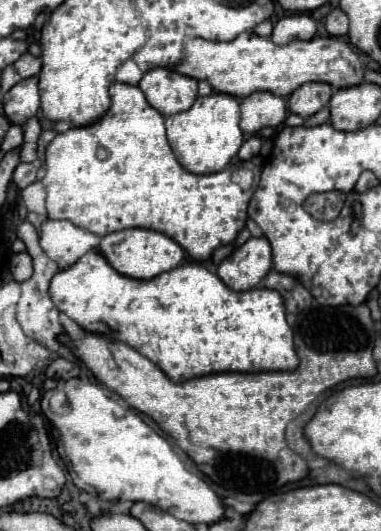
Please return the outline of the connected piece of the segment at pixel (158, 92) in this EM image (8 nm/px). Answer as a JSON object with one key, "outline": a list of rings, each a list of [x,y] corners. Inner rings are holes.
{"outline":[[[169,68],[149,70],[141,78],[139,88],[145,92],[149,104],[163,116],[189,110],[197,98],[197,82]]]}

